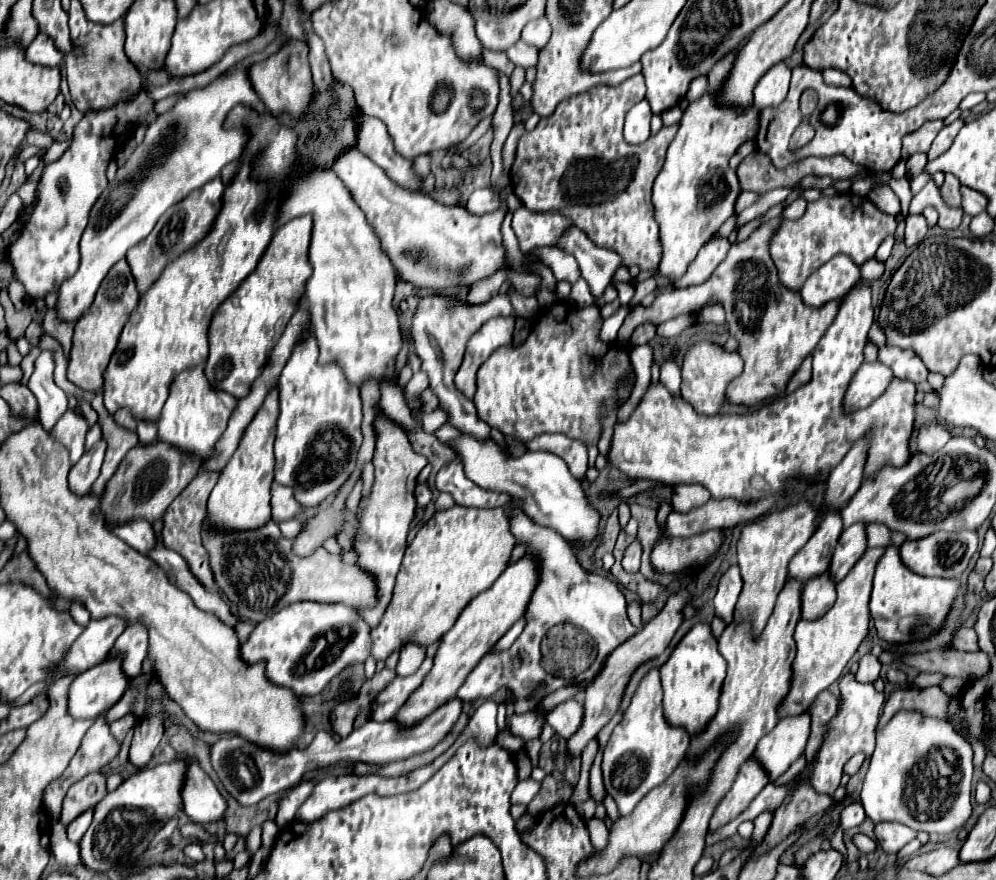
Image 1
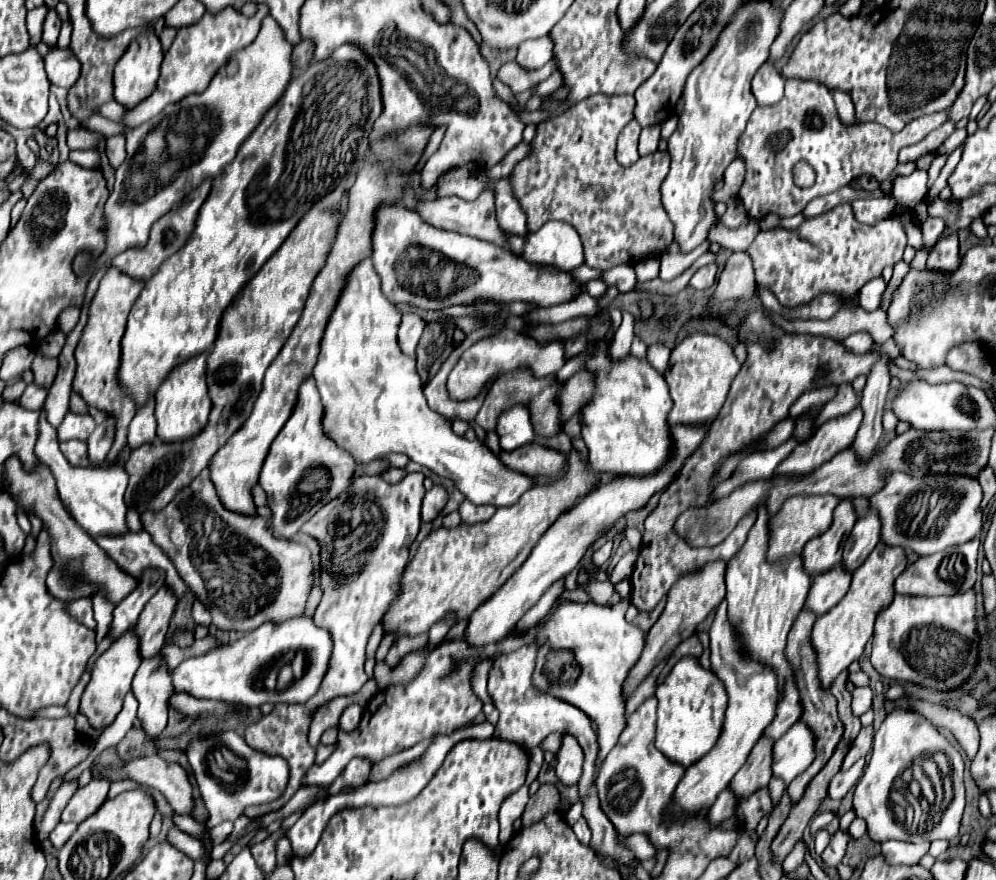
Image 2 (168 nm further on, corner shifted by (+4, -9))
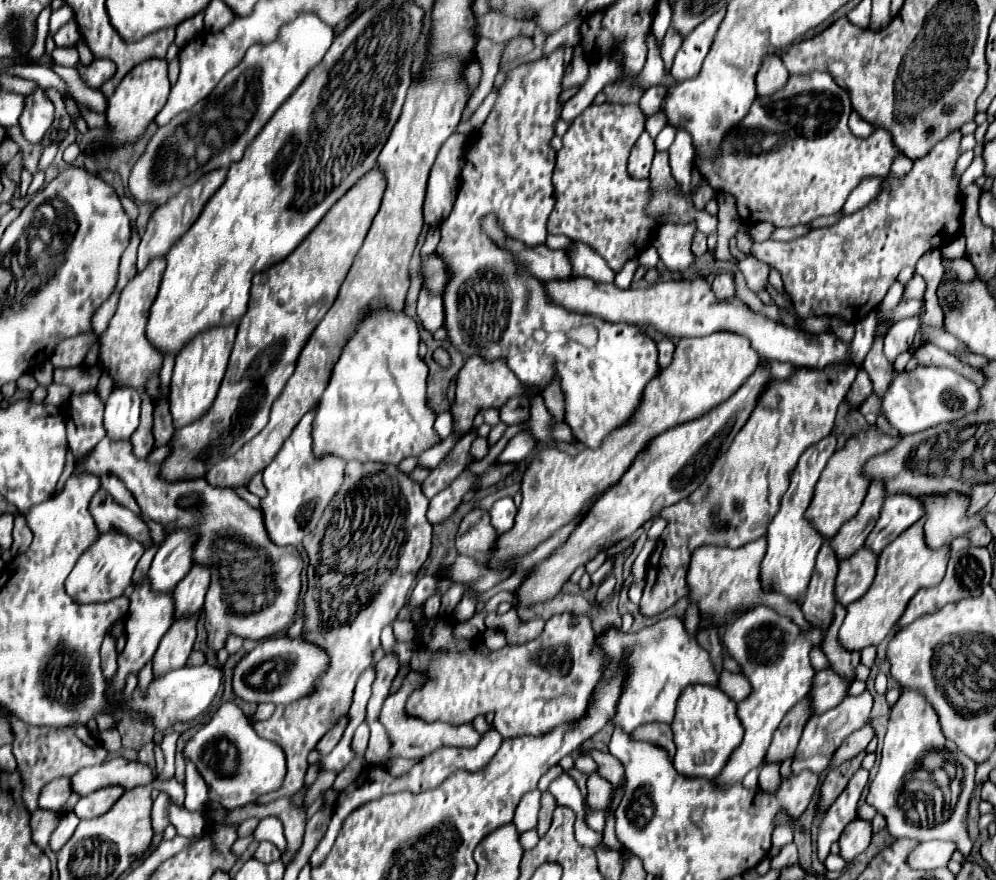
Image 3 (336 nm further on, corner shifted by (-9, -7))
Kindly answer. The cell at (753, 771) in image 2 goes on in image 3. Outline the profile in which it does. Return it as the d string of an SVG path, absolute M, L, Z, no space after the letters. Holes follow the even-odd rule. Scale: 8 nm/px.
M804 699L796 707L792 707L792 711L788 711L788 715L782 719L780 727L774 733L770 749L764 757L764 763L782 763L784 759L790 759L798 747L798 739L808 719L810 719L808 699Z

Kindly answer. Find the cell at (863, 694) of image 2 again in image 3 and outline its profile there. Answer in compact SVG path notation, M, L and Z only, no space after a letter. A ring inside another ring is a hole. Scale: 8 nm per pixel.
M864 691L862 695L848 695L840 705L836 705L834 709L826 711L820 717L812 717L802 731L798 749L794 753L794 761L792 761L792 773L802 773L802 771L814 771L814 773L822 773L828 767L830 757L834 755L834 751L842 745L842 741L856 729L864 727L870 723L870 711L872 711L874 699L870 695L870 691Z

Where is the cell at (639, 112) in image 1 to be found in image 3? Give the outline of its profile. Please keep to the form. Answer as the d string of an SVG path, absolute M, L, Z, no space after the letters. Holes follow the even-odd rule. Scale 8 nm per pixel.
M644 131L638 141L634 143L632 151L630 151L630 159L628 159L628 173L636 179L648 177L650 171L650 163L654 157L654 139L650 137L648 131Z

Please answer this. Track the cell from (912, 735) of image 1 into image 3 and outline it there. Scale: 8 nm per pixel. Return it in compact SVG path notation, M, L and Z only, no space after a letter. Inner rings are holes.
M904 689L900 699L894 703L892 713L890 713L890 723L888 723L888 733L884 737L884 747L882 747L882 757L880 757L880 767L870 783L870 791L866 797L866 803L872 805L880 815L886 817L886 829L892 837L908 837L914 841L930 841L930 839L948 839L954 841L956 847L968 855L972 849L972 839L968 835L968 809L970 809L970 795L974 791L974 773L976 773L976 763L966 757L964 753L958 755L958 763L962 765L962 787L958 795L954 795L948 803L940 801L936 803L934 797L928 797L928 813L916 813L914 807L914 797L910 791L904 791L906 775L914 773L914 763L922 759L928 749L948 749L956 751L956 745L950 743L940 729L940 721L932 705L914 689Z

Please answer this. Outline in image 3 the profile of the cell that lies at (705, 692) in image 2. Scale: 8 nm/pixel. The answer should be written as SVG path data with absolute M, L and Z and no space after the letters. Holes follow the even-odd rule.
M696 683L688 685L678 697L672 733L676 743L676 771L686 777L714 779L726 765L730 753L740 745L744 729L736 717L736 701L730 695L726 695L720 687Z

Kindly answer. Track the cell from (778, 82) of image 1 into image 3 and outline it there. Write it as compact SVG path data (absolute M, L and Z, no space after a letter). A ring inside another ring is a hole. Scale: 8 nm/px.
M770 55L764 59L758 75L756 75L756 91L760 97L774 95L788 83L788 69L784 67L778 55Z

